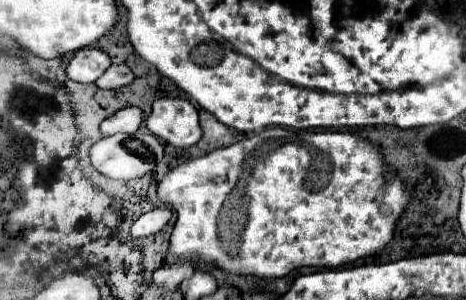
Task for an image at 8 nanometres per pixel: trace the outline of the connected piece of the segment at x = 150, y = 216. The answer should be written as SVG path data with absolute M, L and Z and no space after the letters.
M153 209L145 215L141 215L131 225L131 237L149 237L165 229L165 225L171 219L171 209Z

